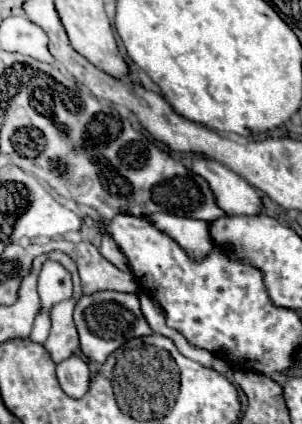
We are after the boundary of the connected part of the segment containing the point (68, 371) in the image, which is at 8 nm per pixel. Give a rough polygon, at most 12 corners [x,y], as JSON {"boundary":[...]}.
{"boundary":[[79,356],[57,366],[57,380],[67,396],[83,398],[91,372]]}

